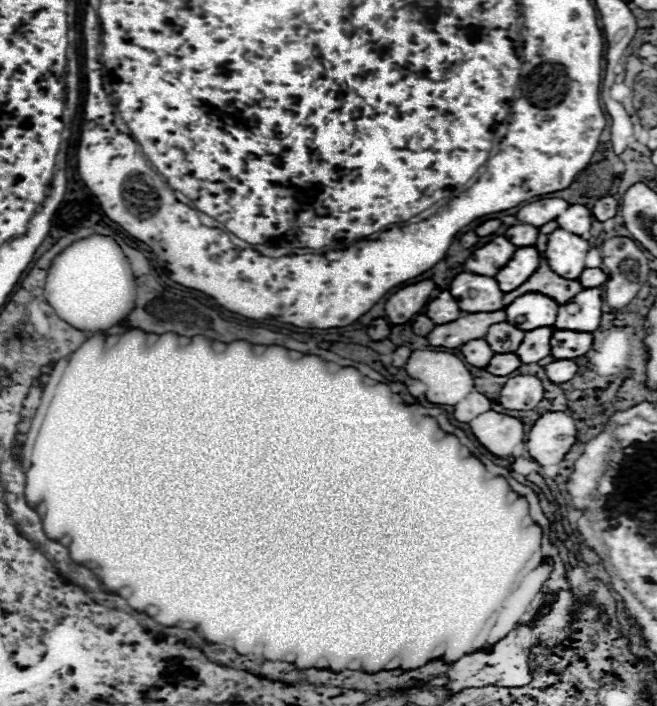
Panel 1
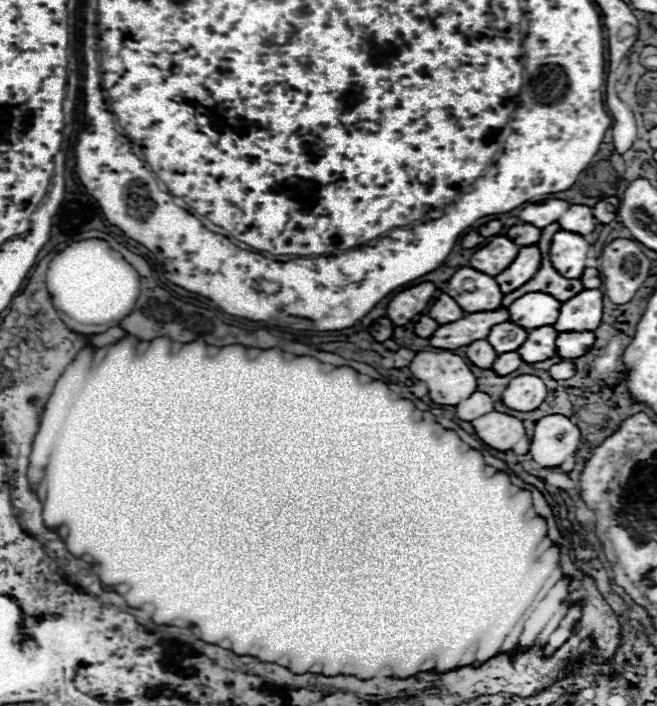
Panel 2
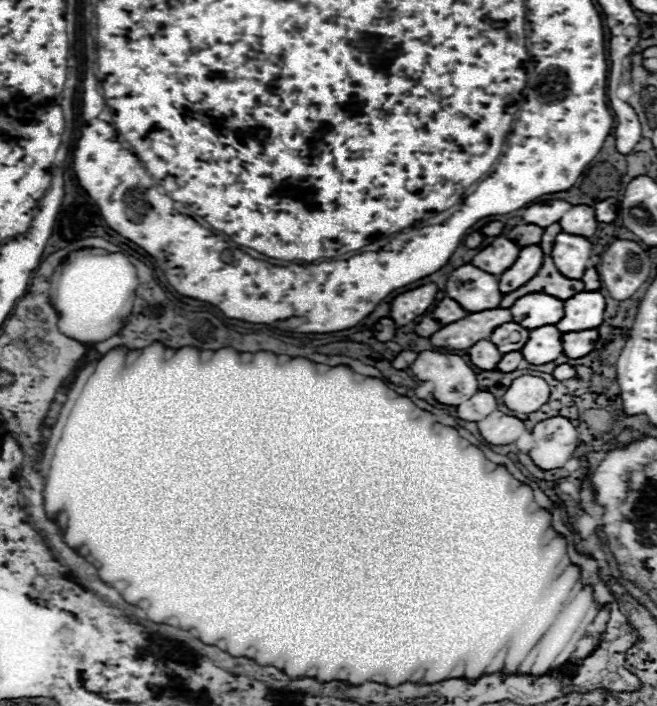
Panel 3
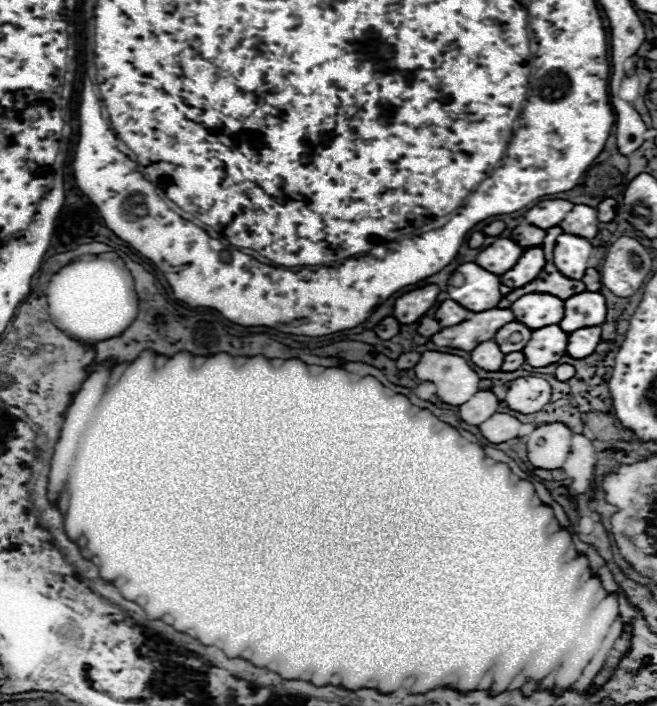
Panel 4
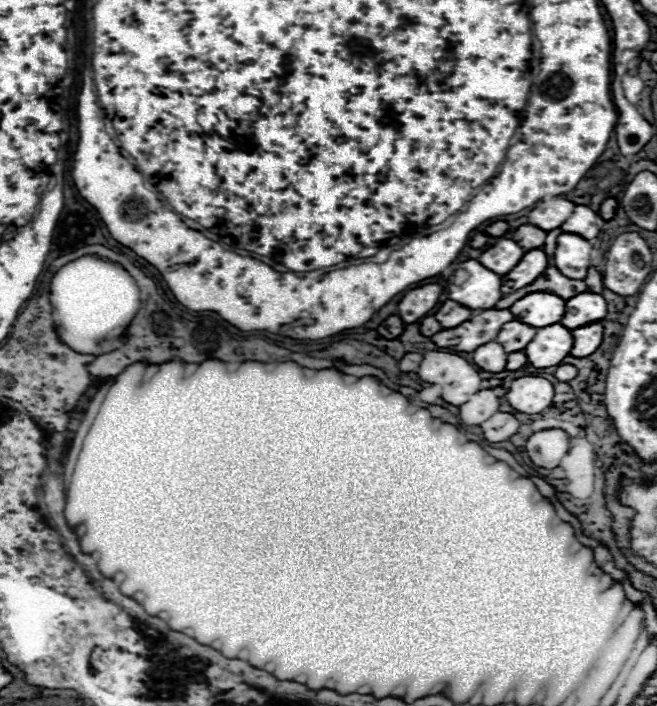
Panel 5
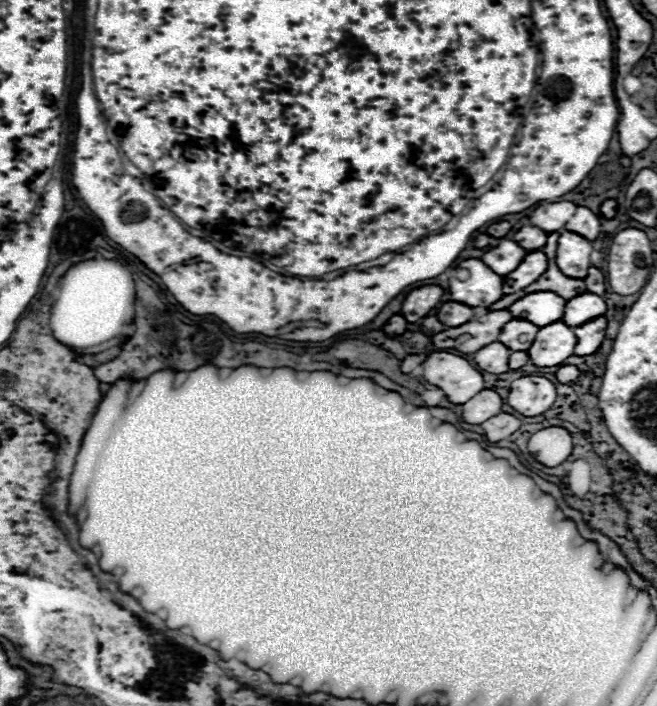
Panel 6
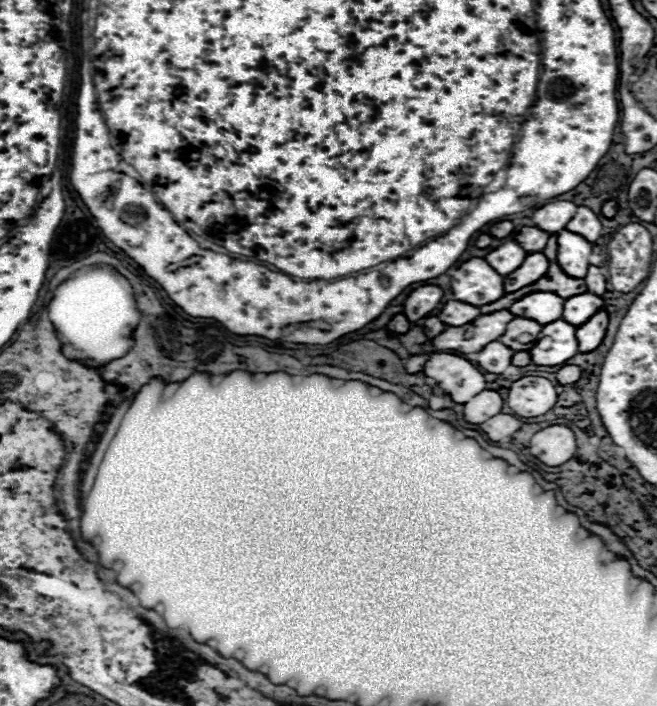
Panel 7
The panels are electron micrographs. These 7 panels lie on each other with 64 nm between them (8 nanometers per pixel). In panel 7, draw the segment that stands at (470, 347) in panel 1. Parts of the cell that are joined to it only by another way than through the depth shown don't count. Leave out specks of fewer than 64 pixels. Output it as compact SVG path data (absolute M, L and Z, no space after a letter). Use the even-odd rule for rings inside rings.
M496 340L496 342L490 342L486 348L482 348L476 354L476 362L486 372L502 374L510 366L510 362L512 362L512 350Z

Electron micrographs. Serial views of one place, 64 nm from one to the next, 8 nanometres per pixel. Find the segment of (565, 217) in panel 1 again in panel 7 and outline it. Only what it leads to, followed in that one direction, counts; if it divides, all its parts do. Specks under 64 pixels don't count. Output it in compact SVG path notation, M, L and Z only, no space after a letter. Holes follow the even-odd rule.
M578 208L576 216L566 224L566 230L584 236L590 242L596 242L602 236L600 218L590 208Z

